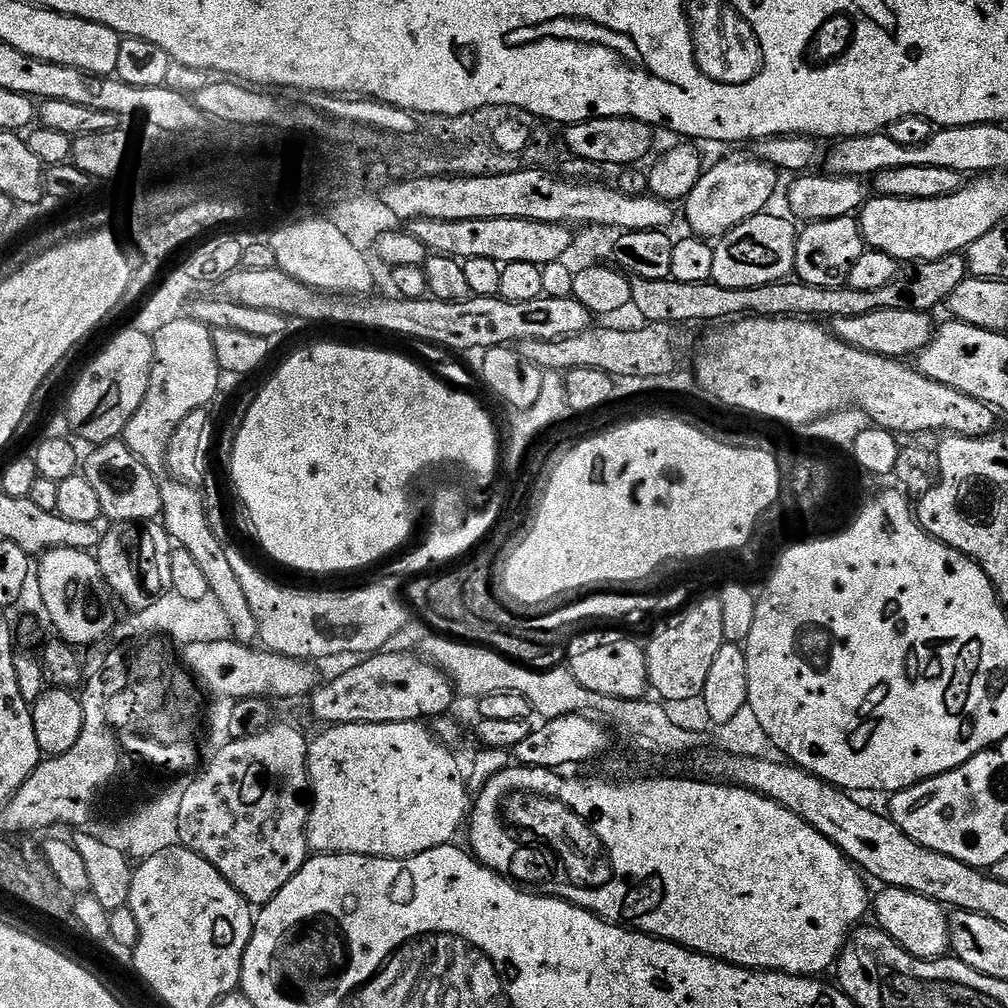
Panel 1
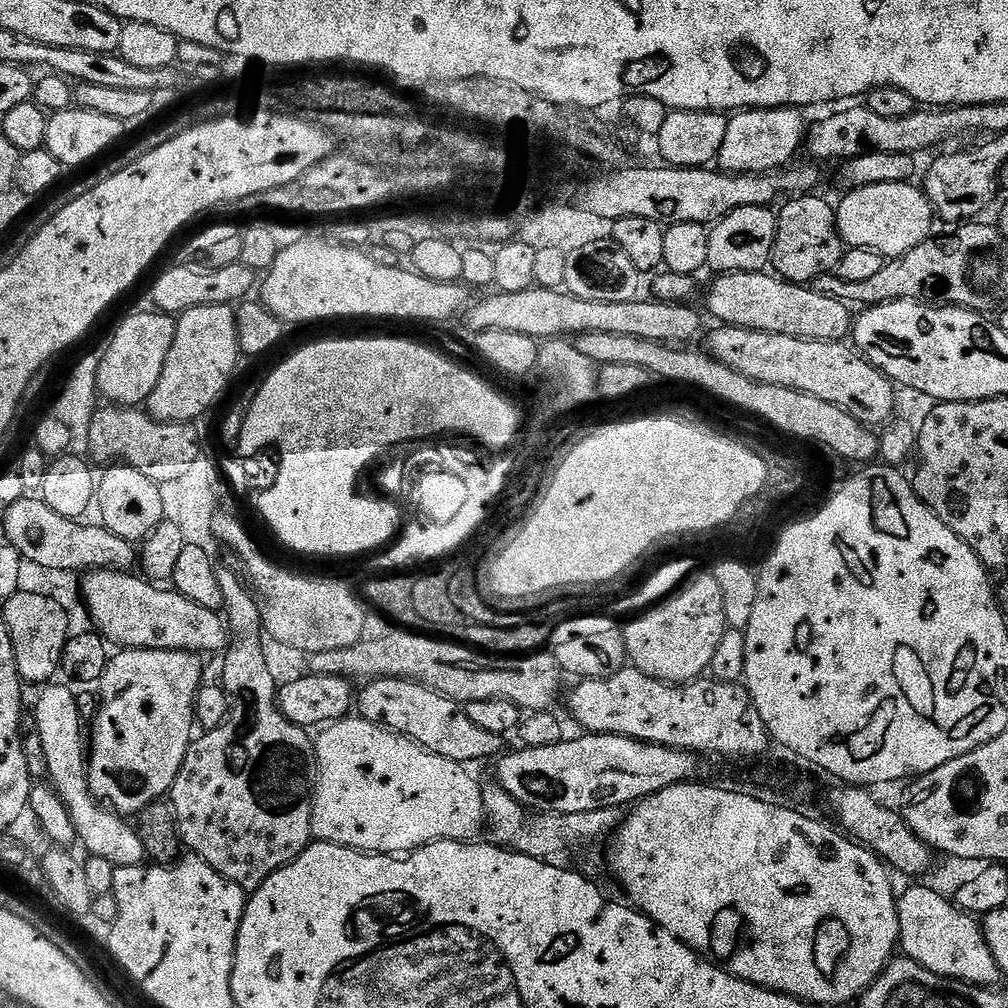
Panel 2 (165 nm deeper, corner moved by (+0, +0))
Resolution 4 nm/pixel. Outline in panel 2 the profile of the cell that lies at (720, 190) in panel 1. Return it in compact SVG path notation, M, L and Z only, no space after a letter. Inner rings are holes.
M750 108L735 113L726 126L718 164L734 176L763 176L787 169L806 140L806 116L799 108Z

